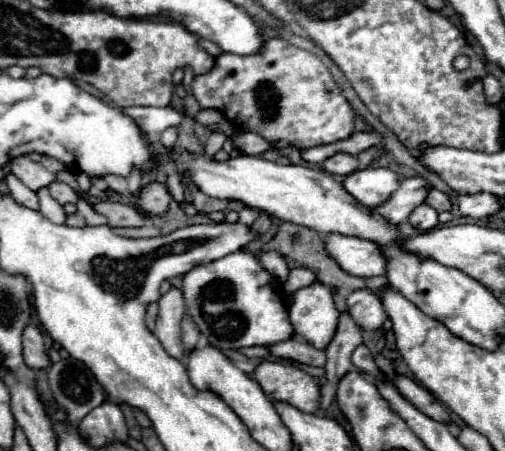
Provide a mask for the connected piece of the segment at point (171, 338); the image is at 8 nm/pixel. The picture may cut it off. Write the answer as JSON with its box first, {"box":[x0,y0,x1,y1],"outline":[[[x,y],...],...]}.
{"box":[153,287,185,361],"outline":[[[171,287],[161,299],[159,299],[159,313],[157,313],[157,325],[153,335],[161,341],[165,351],[173,355],[179,361],[185,361],[183,355],[183,343],[181,343],[181,319],[185,315],[185,299],[183,291],[177,287]]]}

